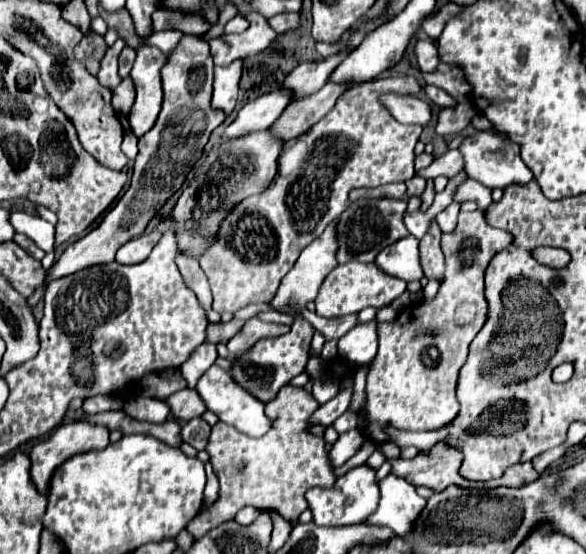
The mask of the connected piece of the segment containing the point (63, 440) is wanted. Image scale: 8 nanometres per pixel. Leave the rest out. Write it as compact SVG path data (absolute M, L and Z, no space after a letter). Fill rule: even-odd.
M71 422L71 424L61 424L47 440L37 442L31 450L29 450L29 458L31 458L31 480L37 488L39 494L47 496L49 494L49 484L51 478L55 474L55 466L61 466L65 460L69 460L71 456L89 452L89 450L103 450L105 446L109 446L109 430L103 430L103 426L91 426L89 422Z

